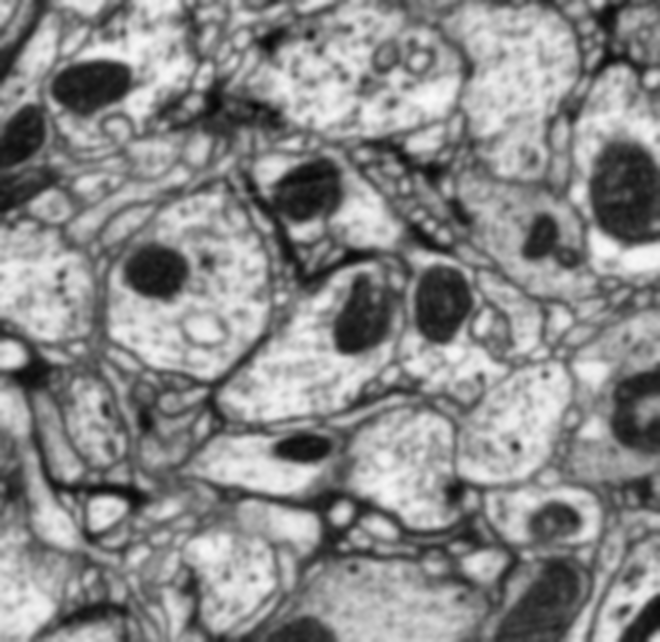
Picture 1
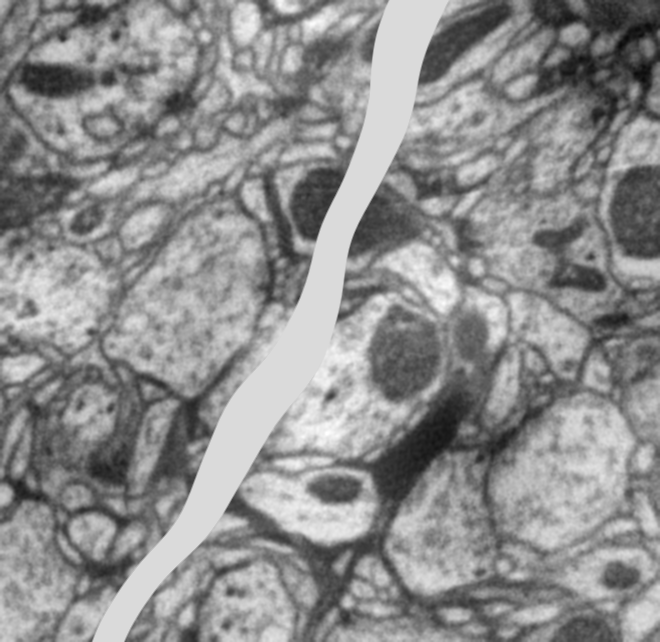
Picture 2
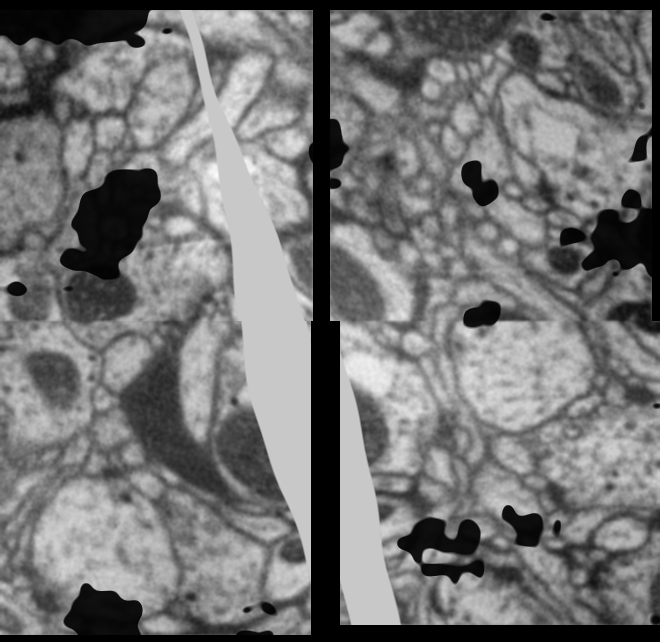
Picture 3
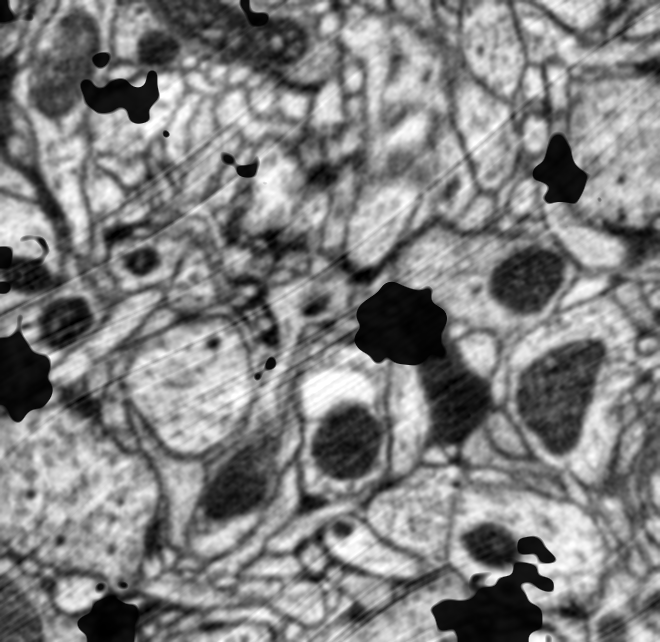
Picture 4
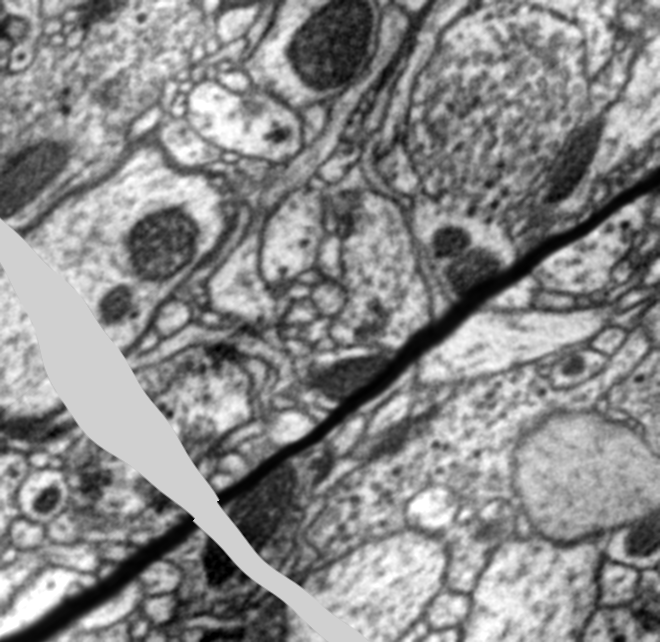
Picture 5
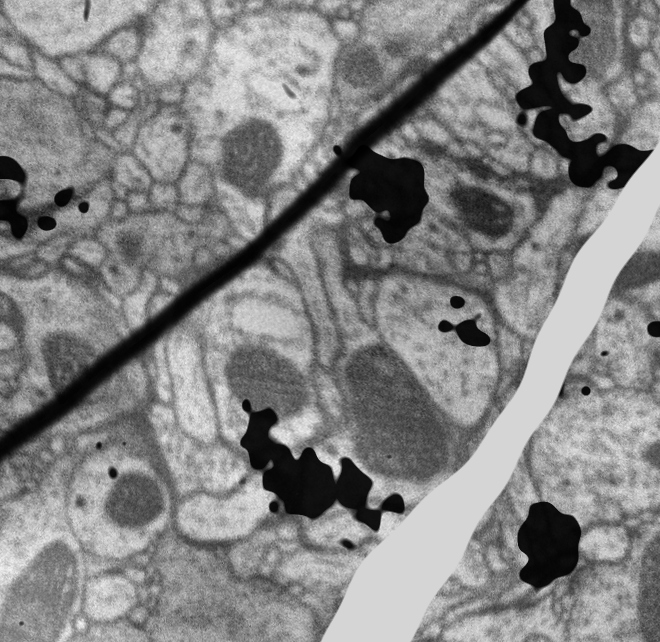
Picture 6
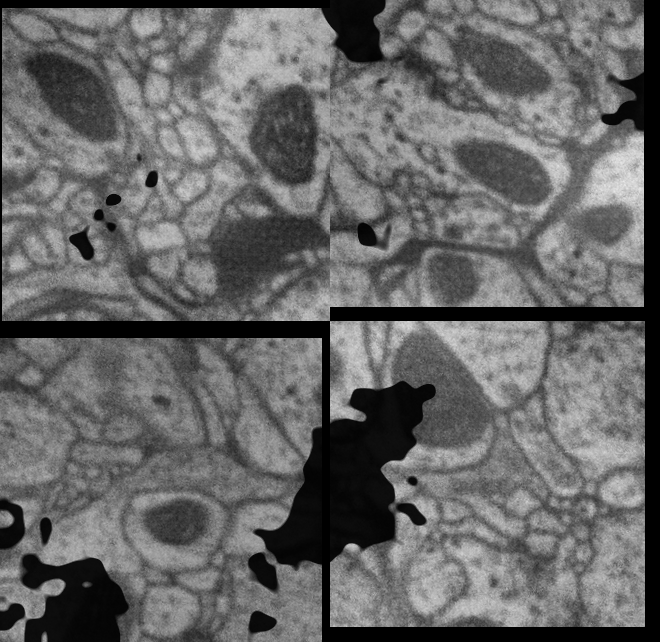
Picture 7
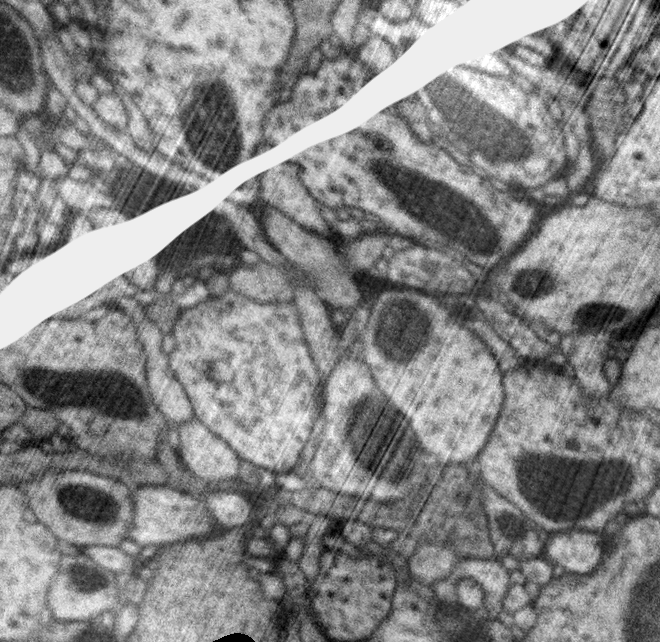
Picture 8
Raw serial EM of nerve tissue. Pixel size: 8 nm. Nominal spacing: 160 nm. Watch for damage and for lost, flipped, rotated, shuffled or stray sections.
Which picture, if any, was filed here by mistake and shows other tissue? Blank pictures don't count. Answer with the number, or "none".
5

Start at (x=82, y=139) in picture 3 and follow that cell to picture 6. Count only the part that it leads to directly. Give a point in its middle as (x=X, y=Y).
(x=105, y=72)

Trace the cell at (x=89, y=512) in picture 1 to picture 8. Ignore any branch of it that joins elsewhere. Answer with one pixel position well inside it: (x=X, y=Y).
(x=574, y=551)

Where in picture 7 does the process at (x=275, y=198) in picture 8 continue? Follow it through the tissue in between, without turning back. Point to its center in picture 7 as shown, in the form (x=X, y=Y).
(x=361, y=203)

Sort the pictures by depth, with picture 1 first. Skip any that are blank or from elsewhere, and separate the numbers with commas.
1, 2, 3, 4, 6, 7, 8

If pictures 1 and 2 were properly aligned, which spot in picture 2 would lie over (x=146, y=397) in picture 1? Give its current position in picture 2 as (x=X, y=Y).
(x=132, y=407)

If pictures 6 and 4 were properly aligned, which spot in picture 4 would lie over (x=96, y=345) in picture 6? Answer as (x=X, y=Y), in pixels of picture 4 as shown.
(x=554, y=360)

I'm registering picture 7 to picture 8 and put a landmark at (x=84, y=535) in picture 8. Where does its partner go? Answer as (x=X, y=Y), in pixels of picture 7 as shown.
(x=156, y=553)

